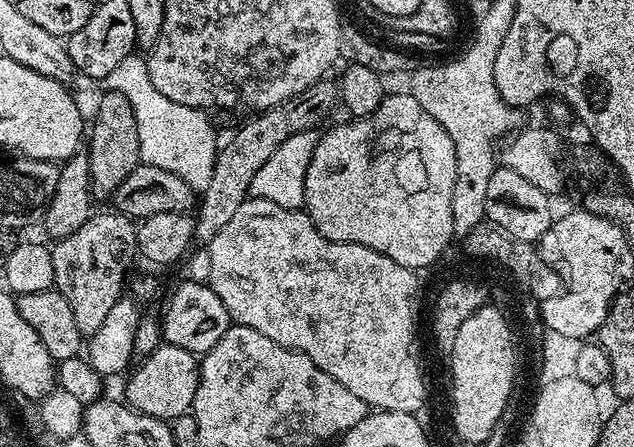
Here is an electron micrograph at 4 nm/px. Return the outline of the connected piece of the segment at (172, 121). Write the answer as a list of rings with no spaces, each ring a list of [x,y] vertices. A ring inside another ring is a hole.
[[[133,52],[124,58],[117,69],[107,76],[105,87],[126,95],[130,100],[137,119],[141,163],[177,174],[193,191],[202,192],[209,185],[218,151],[218,140],[216,144],[214,130],[206,118],[207,113],[201,108],[181,106],[163,97],[150,80],[147,59],[138,56]]]

